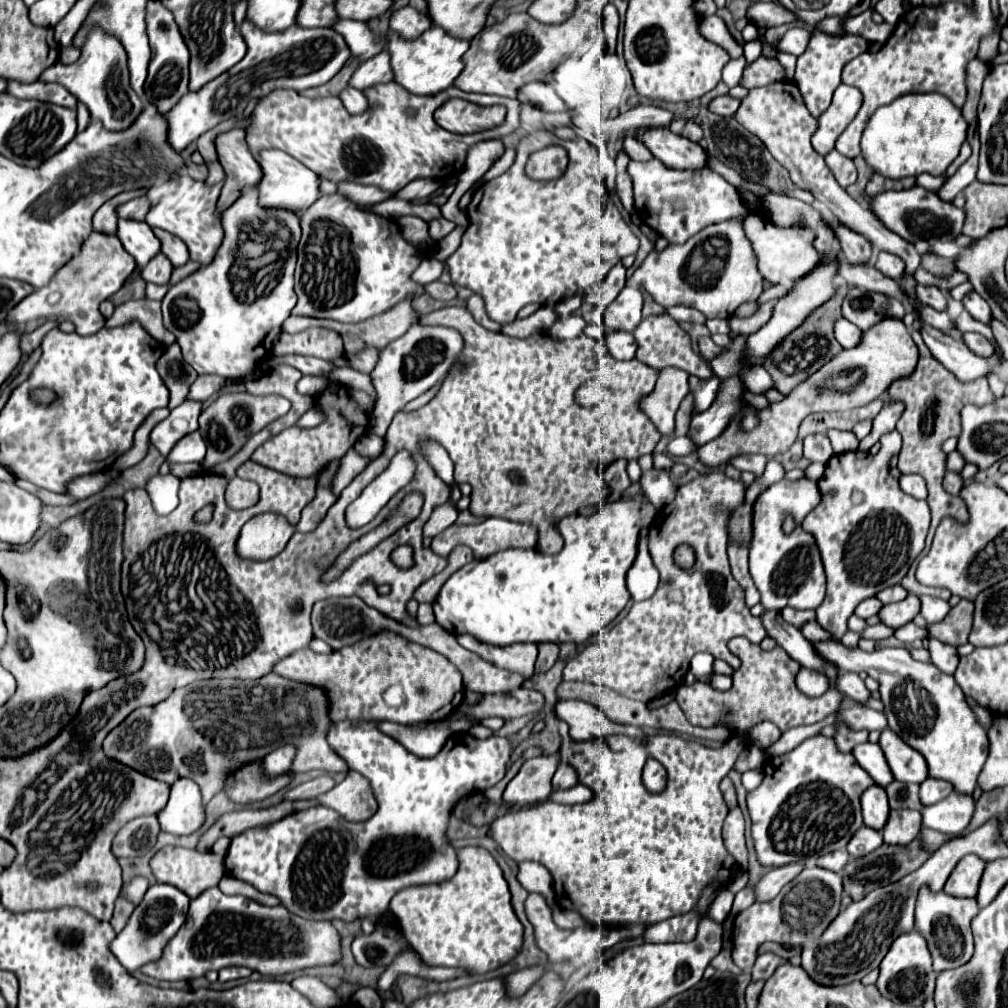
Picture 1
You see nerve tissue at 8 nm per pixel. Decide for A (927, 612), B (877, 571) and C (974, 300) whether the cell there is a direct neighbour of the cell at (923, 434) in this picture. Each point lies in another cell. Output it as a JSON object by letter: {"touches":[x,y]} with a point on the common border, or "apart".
{"A":{"touches":[934,596]},"B":{"touches":[924,541]},"C":"apart"}

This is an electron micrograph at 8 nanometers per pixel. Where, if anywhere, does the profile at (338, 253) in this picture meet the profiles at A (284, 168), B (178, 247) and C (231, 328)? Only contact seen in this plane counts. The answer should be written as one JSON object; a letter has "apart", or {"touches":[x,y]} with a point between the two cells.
{"A":{"touches":[309,206]},"B":"apart","C":{"touches":[296,264]}}

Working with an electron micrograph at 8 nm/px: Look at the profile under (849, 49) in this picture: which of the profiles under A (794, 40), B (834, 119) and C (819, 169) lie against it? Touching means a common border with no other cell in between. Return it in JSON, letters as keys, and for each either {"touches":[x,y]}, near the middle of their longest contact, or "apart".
{"A":{"touches":[807,46]},"B":{"touches":[832,94]},"C":{"touches":[804,101]}}

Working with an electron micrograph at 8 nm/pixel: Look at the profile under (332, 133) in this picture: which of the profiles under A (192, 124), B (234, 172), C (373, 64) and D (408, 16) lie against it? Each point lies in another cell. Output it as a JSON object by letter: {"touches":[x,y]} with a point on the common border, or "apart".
{"A":{"touches":[279,89]},"B":{"touches":[247,146]},"C":{"touches":[378,84]},"D":"apart"}

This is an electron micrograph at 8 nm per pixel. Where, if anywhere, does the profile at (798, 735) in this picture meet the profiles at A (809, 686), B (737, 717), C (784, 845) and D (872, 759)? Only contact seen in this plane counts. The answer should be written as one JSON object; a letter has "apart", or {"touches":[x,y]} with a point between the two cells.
{"A":"apart","B":{"touches":[810,724]},"C":{"touches":[794,746]},"D":"apart"}

